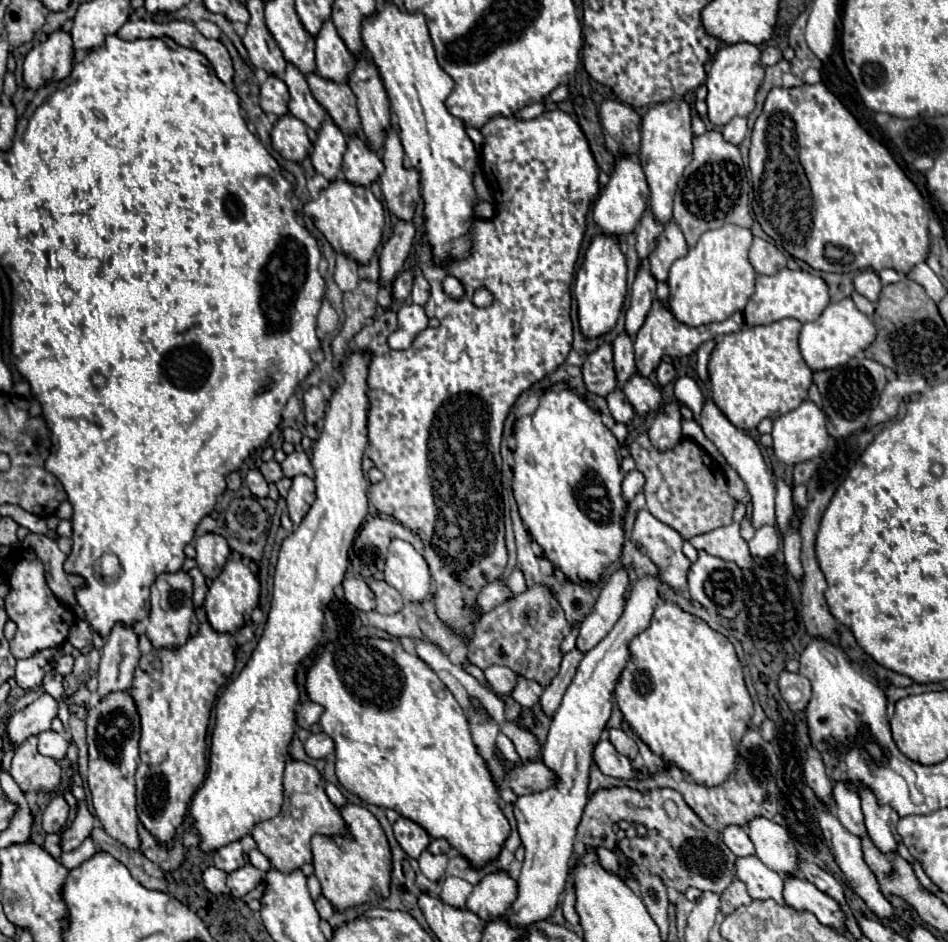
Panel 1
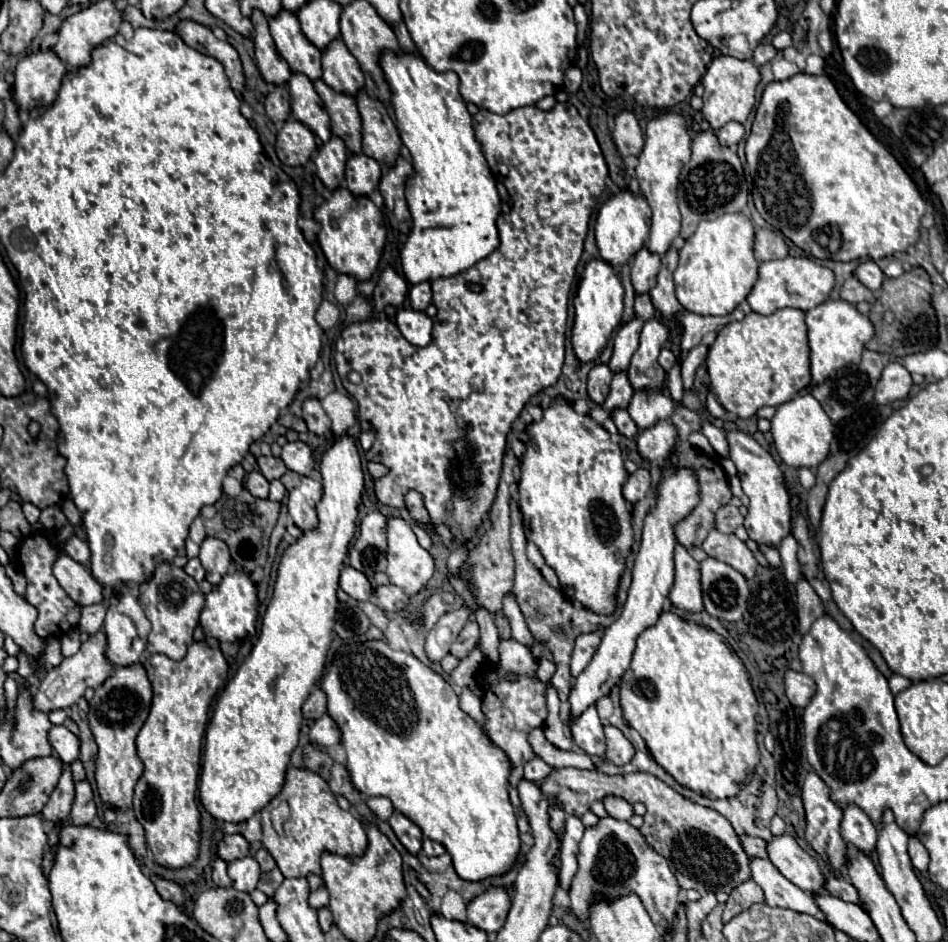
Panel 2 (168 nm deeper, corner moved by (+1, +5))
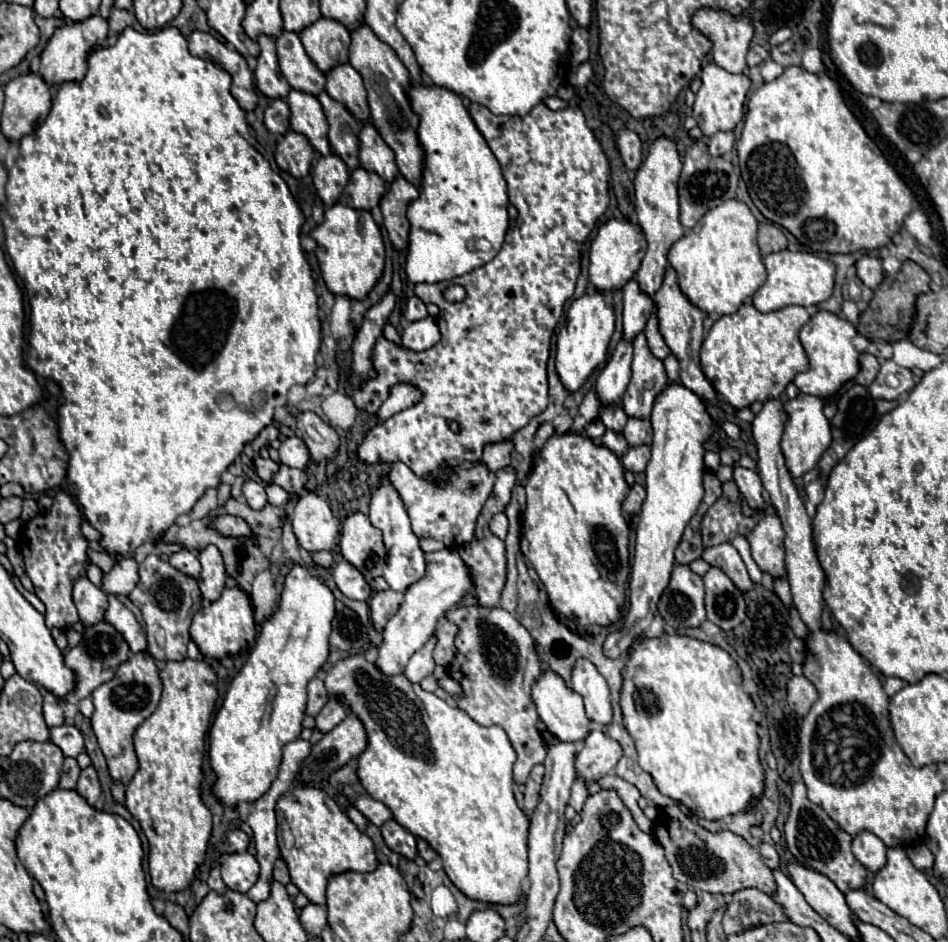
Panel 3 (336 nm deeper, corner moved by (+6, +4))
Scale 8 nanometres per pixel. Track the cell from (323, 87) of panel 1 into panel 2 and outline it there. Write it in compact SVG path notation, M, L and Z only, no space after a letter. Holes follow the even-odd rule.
M321 79L313 81L313 85L329 113L333 135L339 135L351 153L361 153L361 117L355 97L333 91Z

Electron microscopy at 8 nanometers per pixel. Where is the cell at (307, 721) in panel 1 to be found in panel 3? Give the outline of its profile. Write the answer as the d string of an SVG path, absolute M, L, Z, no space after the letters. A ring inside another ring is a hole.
M312 678L308 684L308 710L306 712L310 716L316 716L322 710L322 706L328 702L328 698L330 696L326 692L324 682L320 678Z

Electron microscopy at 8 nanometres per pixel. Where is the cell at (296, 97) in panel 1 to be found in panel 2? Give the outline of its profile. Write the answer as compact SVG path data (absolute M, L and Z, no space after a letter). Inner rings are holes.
M293 73L289 83L291 91L291 113L297 121L307 125L321 141L327 141L331 137L331 127L329 127L329 115L323 107L323 101L313 89L313 83L307 75L303 73Z

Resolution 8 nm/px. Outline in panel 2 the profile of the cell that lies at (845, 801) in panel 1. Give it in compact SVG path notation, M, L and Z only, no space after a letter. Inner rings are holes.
M847 805L843 809L841 835L847 843L853 843L859 851L871 853L875 849L877 827L871 823L865 811L861 811L857 805Z

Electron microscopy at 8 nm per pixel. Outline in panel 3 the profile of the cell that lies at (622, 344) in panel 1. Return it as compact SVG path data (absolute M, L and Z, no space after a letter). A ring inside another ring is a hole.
M608 406L608 408L602 408L602 412L600 412L600 420L604 422L604 426L606 426L608 430L622 432L624 426L626 426L628 416L622 412L620 406Z

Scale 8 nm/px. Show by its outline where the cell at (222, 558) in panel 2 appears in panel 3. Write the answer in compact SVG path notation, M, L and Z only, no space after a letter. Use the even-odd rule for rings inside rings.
M206 546L202 552L198 552L198 560L202 564L202 570L198 576L202 596L208 602L214 602L222 594L224 582L226 582L224 560L222 560L218 548L214 548L214 546Z

